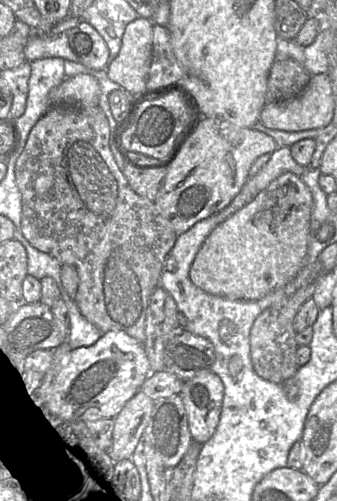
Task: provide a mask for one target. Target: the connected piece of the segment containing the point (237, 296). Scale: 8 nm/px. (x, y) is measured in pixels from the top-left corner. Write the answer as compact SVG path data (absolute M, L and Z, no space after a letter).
M286 172L255 199L218 225L199 249L189 271L192 283L205 292L233 300L256 301L283 287L305 263L313 197L301 177Z

